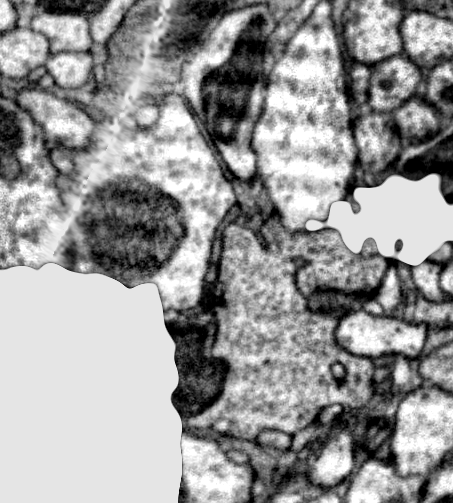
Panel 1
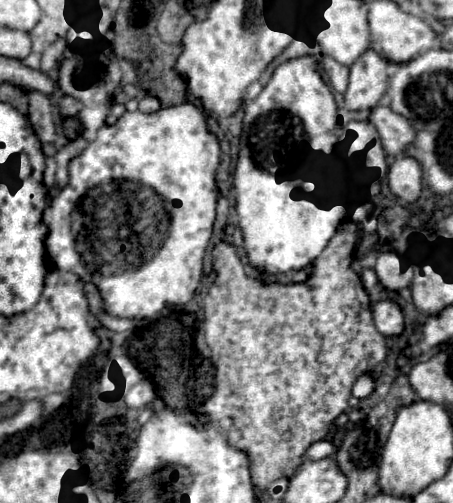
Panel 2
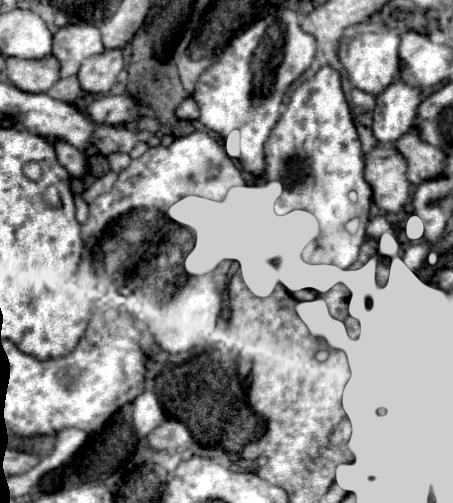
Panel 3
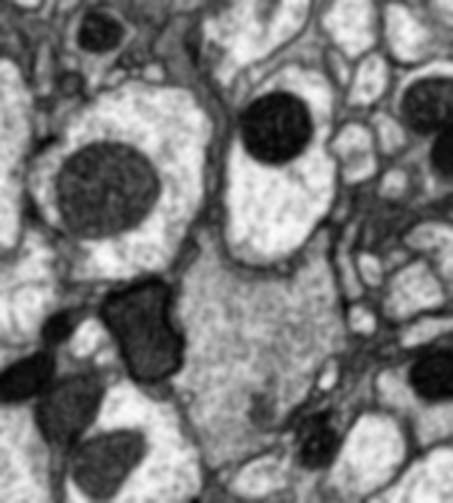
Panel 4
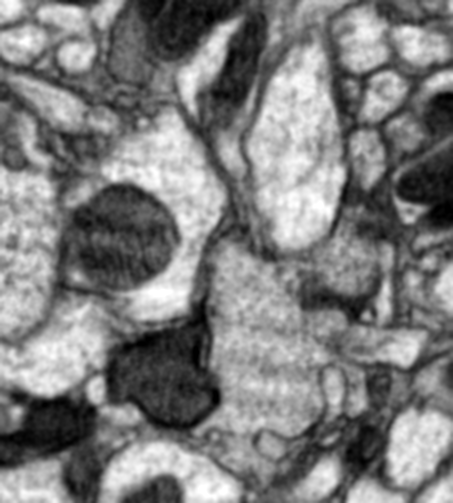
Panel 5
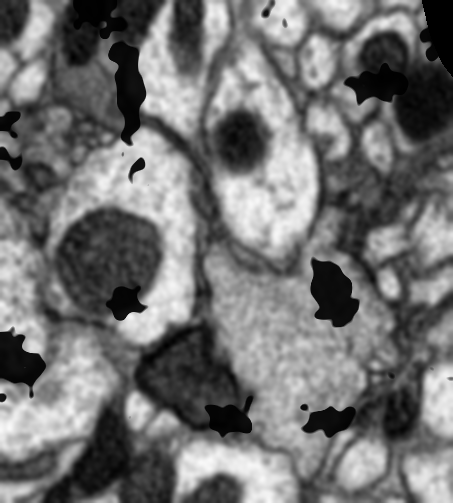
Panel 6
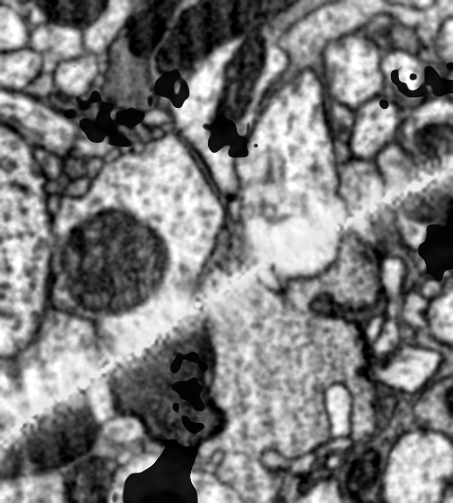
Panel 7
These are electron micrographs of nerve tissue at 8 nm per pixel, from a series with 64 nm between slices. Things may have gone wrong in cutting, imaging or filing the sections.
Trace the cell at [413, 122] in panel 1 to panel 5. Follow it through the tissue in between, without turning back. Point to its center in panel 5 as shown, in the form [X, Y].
[408, 137]

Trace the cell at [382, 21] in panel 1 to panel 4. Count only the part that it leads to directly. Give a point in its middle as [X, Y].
[350, 20]

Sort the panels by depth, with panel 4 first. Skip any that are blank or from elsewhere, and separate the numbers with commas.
4, 2, 6, 3, 7, 5, 1

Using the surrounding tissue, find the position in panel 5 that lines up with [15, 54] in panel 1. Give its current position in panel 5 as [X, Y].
[20, 44]

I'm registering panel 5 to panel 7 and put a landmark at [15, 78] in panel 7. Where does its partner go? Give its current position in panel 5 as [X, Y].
[18, 55]

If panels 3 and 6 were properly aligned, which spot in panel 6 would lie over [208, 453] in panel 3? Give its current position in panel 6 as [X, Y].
[205, 434]

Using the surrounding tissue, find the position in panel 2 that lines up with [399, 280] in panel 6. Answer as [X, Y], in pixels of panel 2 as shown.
[400, 311]

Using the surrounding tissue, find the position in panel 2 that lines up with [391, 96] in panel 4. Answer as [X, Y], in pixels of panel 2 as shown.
[387, 96]

